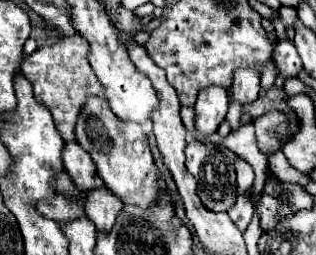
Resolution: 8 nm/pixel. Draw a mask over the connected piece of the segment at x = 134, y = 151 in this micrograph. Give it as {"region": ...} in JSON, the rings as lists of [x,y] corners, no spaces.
{"region":[[[91,98],[91,102],[83,106],[83,114],[79,116],[75,134],[79,138],[79,144],[91,154],[99,178],[105,182],[105,188],[119,196],[125,206],[139,206],[143,210],[149,210],[157,204],[161,196],[157,166],[151,156],[147,134],[141,126],[135,126],[131,122],[127,124],[115,118],[105,102],[99,102],[99,98]]]}

